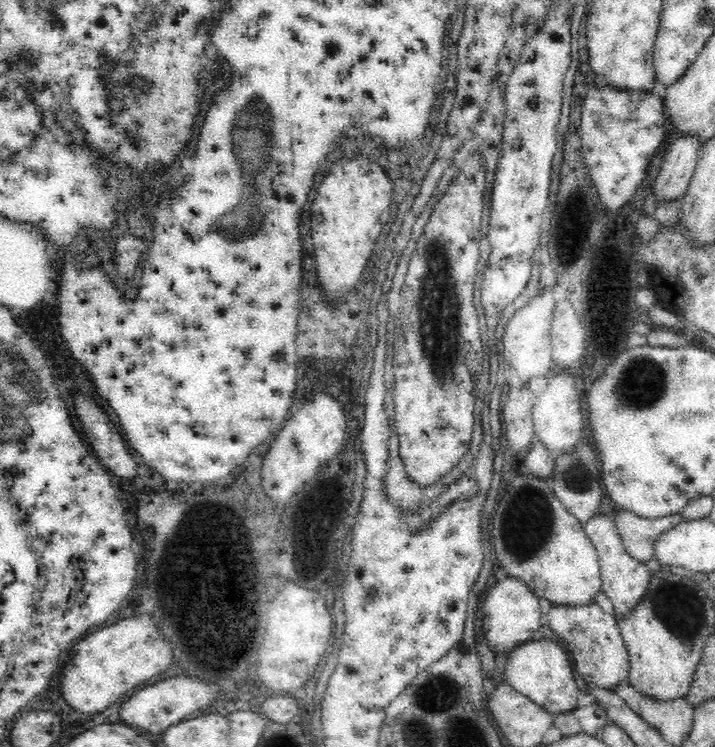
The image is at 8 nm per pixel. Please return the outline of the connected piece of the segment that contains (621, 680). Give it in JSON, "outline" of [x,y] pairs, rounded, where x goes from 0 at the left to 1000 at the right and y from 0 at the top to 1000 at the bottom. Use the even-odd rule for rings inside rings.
{"outline":[[[834,806],[811,814],[769,813],[765,823],[768,838],[792,867],[799,892],[820,913],[850,924],[883,916],[881,880],[862,827],[845,819]]]}

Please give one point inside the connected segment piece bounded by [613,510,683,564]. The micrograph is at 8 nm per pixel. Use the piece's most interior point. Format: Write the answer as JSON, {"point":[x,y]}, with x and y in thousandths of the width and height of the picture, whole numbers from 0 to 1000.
{"point":[891,716]}

